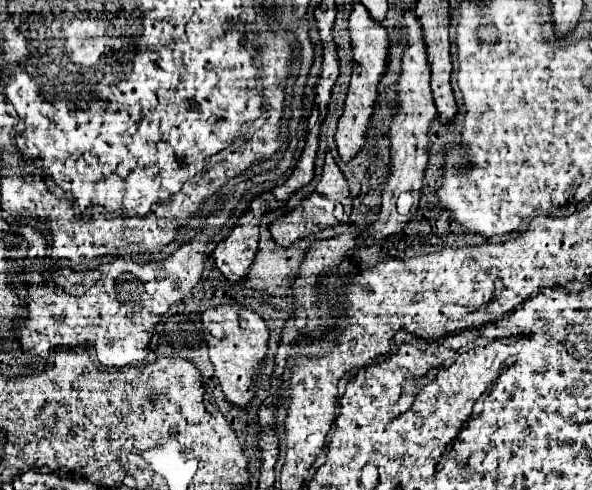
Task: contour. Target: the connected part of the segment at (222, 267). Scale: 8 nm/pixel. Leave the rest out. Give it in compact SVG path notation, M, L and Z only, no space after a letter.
M257 195L249 209L237 219L237 225L229 231L227 239L219 241L213 259L217 269L229 281L241 281L247 275L247 269L255 257L259 241L259 219L269 209L265 195Z

